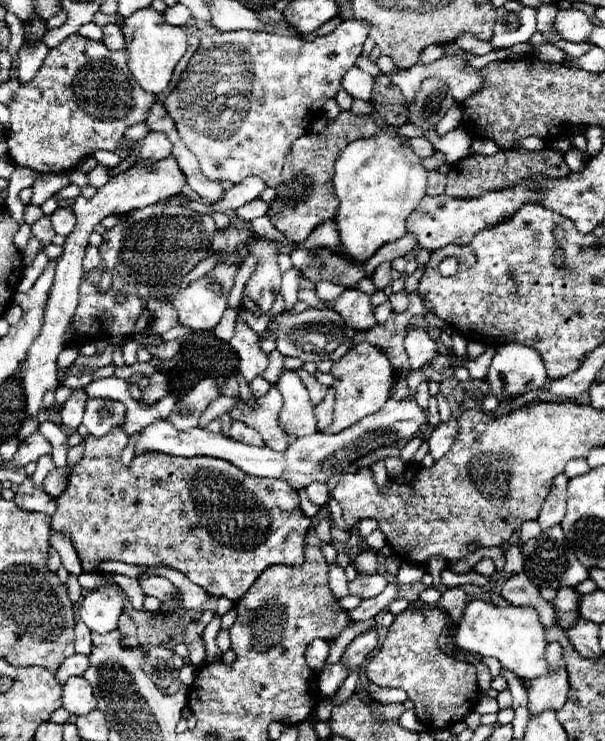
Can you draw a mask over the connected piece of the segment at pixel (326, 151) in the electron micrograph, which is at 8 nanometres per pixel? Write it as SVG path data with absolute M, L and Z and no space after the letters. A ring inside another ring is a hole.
M351 111L339 113L321 133L305 133L291 145L291 159L283 167L283 183L277 187L277 197L269 205L271 223L291 237L295 243L307 239L307 235L325 219L337 215L337 195L333 187L335 161L339 153L357 137L373 137L377 133L377 121L373 115L353 115Z

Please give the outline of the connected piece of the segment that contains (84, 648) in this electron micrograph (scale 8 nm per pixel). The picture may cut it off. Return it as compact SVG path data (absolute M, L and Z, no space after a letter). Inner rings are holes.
M81 621L75 625L75 651L83 655L91 653L91 631Z

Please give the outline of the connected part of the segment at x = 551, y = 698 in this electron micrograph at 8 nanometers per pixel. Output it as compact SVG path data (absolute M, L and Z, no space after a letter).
M549 643L547 645L547 661L549 661L549 673L537 679L531 679L531 687L527 691L529 695L529 713L541 713L543 709L555 709L559 711L569 693L569 673L563 661L563 647L561 643Z

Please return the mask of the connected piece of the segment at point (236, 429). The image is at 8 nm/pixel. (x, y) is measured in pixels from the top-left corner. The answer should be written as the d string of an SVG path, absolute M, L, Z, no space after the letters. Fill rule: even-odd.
M233 421L231 423L231 429L229 429L229 435L237 441L243 441L243 443L249 443L249 445L257 445L257 447L263 447L263 439L259 437L259 433L255 433L251 427L243 425L241 421Z

